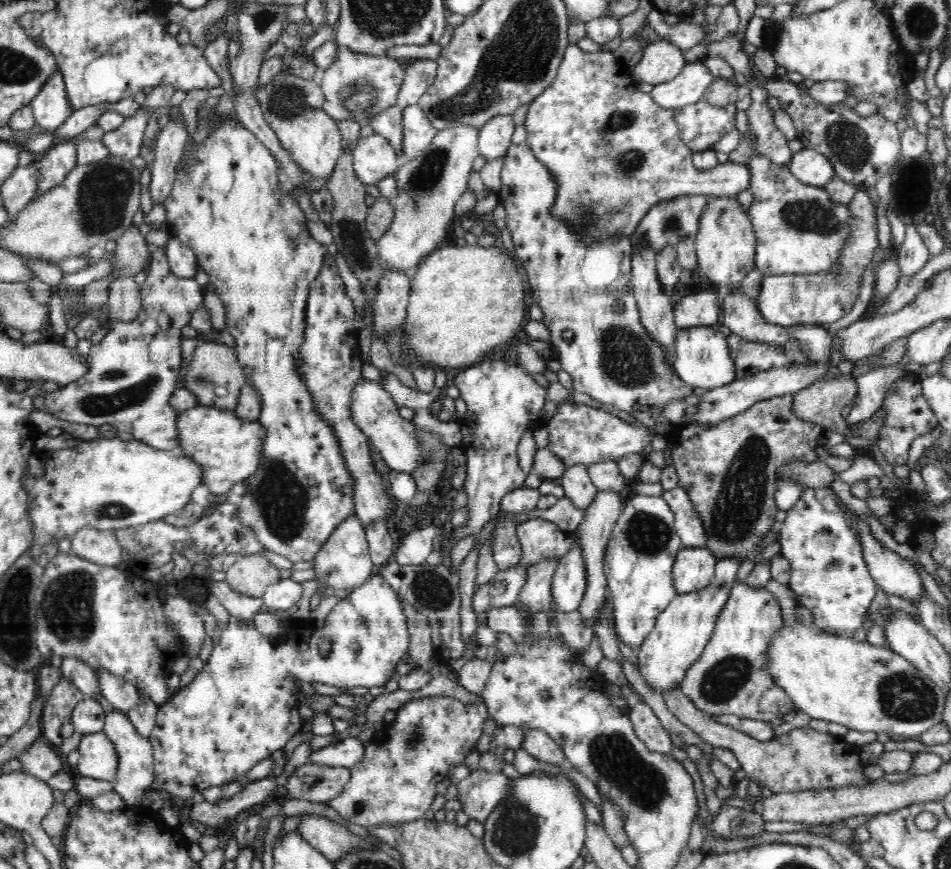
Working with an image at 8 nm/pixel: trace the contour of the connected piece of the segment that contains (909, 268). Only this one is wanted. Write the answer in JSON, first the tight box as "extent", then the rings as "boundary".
{"extent":[894,227,931,278],"boundary":[[[908,227],[905,230],[905,239],[900,249],[895,250],[894,256],[901,269],[901,278],[906,278],[906,276],[912,278],[926,265],[931,254],[928,247],[924,245],[922,237],[918,235],[918,231]]]}

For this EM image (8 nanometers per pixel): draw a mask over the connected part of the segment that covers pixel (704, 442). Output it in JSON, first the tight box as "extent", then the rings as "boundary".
{"extent":[670,394,824,562],"boundary":[[[782,394],[756,402],[749,410],[711,425],[670,452],[671,464],[679,478],[678,487],[682,487],[690,501],[696,505],[696,513],[700,515],[706,537],[709,538],[706,548],[716,554],[716,560],[736,557],[740,562],[754,561],[756,555],[766,548],[761,546],[761,538],[773,528],[779,513],[774,498],[778,468],[796,460],[812,462],[817,459],[815,448],[819,446],[818,438],[822,436],[824,428],[796,417],[791,412],[793,407],[793,394]]]}

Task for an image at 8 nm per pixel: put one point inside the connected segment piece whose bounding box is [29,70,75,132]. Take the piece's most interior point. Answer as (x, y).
(51, 107)

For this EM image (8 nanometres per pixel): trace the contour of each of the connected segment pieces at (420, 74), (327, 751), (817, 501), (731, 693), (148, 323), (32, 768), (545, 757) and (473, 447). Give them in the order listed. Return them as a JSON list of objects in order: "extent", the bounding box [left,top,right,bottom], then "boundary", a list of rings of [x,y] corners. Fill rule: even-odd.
[{"extent":[397,59,438,108],"boundary":[[[416,59],[414,63],[411,63],[404,70],[404,82],[402,82],[402,86],[400,86],[400,92],[398,92],[397,104],[404,108],[405,106],[410,106],[410,104],[418,103],[420,97],[423,94],[426,94],[426,91],[430,88],[430,85],[434,84],[437,68],[438,63],[436,62],[436,59]]]},{"extent":[308,736,365,768],"boundary":[[[345,736],[336,744],[316,750],[308,764],[331,768],[352,768],[365,756],[365,747],[358,737]]]},{"extent":[779,487,877,637],"boundary":[[[806,487],[800,500],[785,512],[785,521],[779,531],[780,553],[791,566],[789,587],[794,591],[799,605],[812,613],[814,627],[836,636],[852,637],[867,620],[868,609],[876,596],[877,584],[864,561],[862,541],[858,541],[860,533],[854,529],[856,523],[852,521],[852,516],[855,515],[831,487]]]},{"extent":[681,581,798,721],"boundary":[[[737,581],[715,625],[715,630],[702,655],[686,672],[681,689],[687,698],[711,715],[771,721],[788,712],[798,712],[794,701],[776,685],[768,673],[768,648],[784,626],[781,607],[764,586],[746,586]]]},{"extent":[32,247,204,451],"boundary":[[[164,247],[151,249],[151,261],[146,273],[146,281],[139,289],[141,309],[138,316],[131,321],[109,323],[109,329],[101,342],[91,346],[86,374],[57,391],[42,392],[32,398],[32,403],[38,411],[50,413],[68,422],[97,427],[112,424],[119,431],[130,432],[140,442],[167,451],[180,446],[180,435],[176,429],[180,412],[170,405],[170,396],[177,390],[178,380],[181,379],[183,362],[180,344],[185,339],[182,328],[189,324],[194,311],[203,304],[204,288],[195,279],[178,277],[171,272]]]},{"extent":[17,740,64,781],"boundary":[[[36,740],[26,752],[17,758],[22,769],[42,780],[47,781],[51,776],[64,768],[61,752],[53,744]]]},{"extent":[520,730,565,765],"boundary":[[[526,730],[520,748],[541,762],[556,765],[565,759],[565,753],[561,746],[542,730]]]},{"extent":[442,358,547,557],"boundary":[[[490,358],[463,368],[453,384],[467,405],[463,428],[468,436],[458,447],[466,457],[463,488],[468,496],[465,508],[469,513],[466,525],[454,527],[448,536],[443,537],[442,548],[447,557],[459,540],[470,534],[477,535],[486,522],[499,514],[501,500],[506,494],[525,486],[527,474],[518,465],[518,442],[532,420],[541,421],[547,390],[536,383],[522,365],[492,361]]]}]

